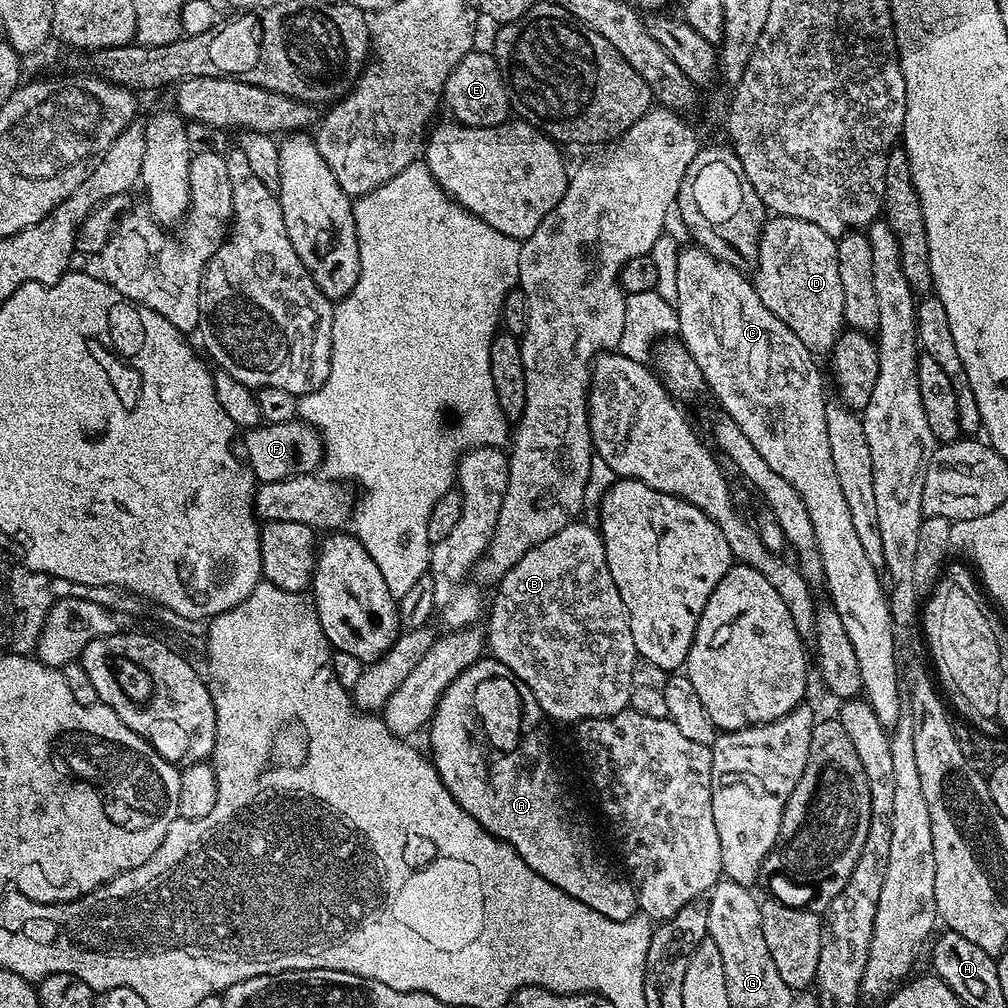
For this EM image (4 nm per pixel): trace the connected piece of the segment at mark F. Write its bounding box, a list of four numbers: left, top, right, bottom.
[243,418,324,484]

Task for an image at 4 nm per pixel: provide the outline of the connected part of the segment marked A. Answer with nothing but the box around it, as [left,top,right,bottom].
[427,658,637,922]

